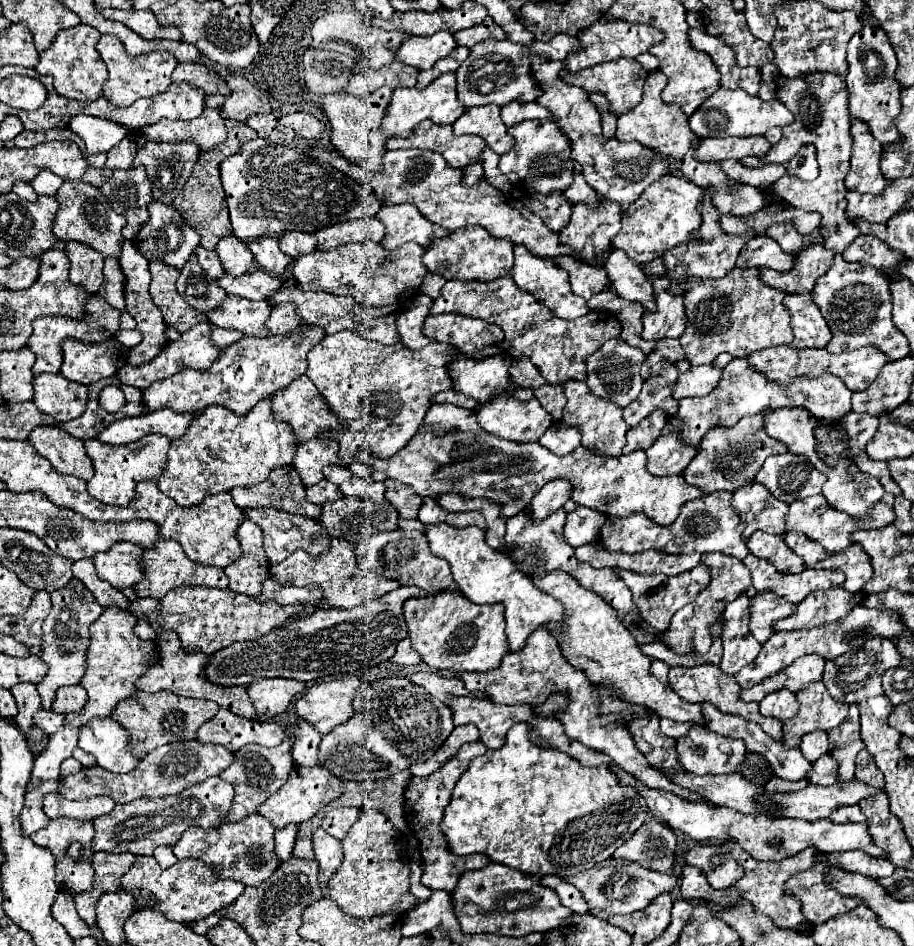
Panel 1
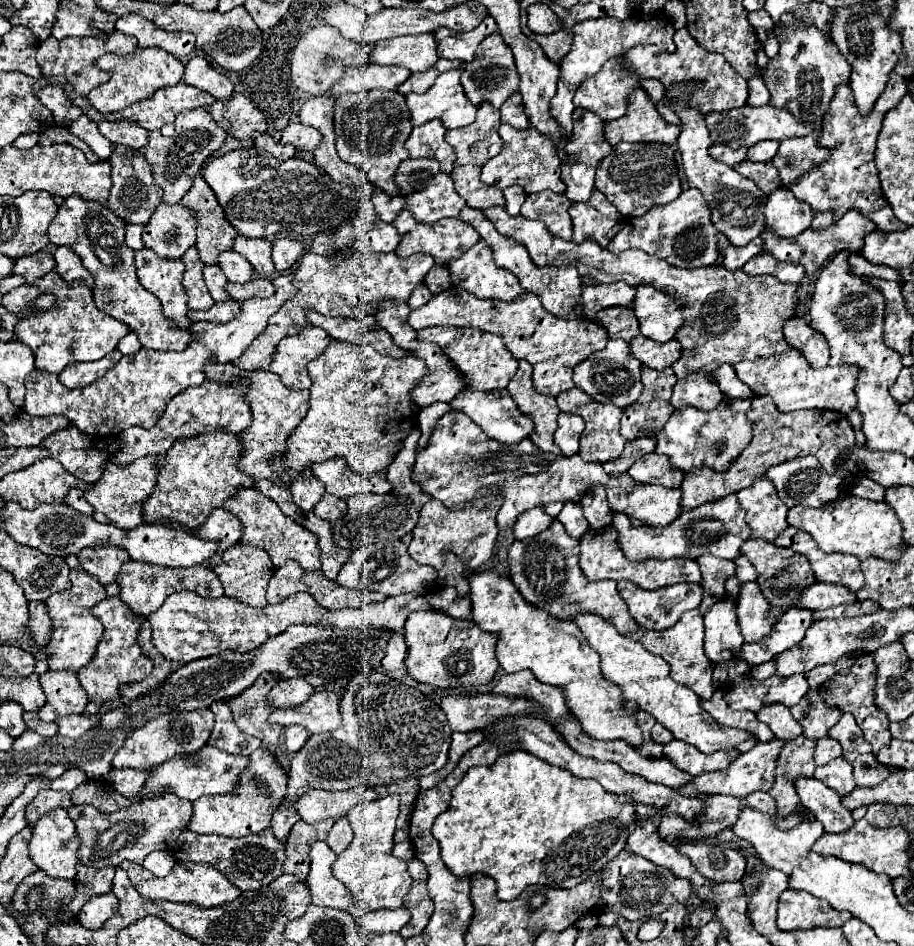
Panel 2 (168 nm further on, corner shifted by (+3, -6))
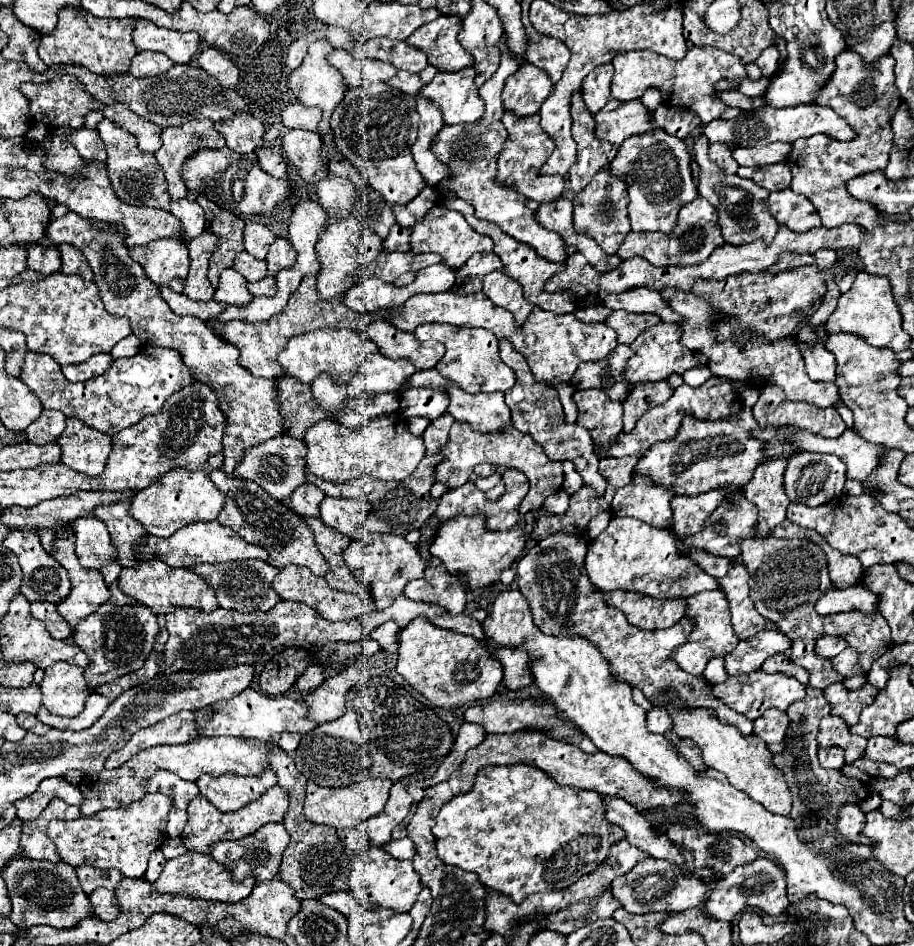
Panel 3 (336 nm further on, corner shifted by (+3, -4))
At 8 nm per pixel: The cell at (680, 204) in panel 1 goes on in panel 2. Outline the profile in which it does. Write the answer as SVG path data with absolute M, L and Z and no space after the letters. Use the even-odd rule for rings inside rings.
M687 188L679 194L677 200L665 206L651 206L641 218L629 218L607 248L613 254L637 248L651 256L659 256L673 266L699 268L717 262L717 228L713 228L709 206L701 192Z

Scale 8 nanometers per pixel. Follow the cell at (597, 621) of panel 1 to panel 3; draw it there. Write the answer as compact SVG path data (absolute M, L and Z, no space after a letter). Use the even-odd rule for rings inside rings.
M667 702L667 706L663 706L663 708L669 712L669 716L675 722L673 732L677 732L681 738L693 740L701 748L703 762L707 768L723 772L727 776L729 784L733 784L737 790L745 792L749 798L761 802L769 812L789 816L789 812L791 812L789 786L785 784L783 772L773 764L773 754L765 748L765 742L759 736L749 734L745 738L743 734L739 734L737 728L717 720L713 710L707 710L707 708L679 710L671 702Z

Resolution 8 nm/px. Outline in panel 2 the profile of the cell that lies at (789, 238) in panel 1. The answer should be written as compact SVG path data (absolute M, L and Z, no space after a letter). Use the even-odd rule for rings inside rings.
M777 188L769 194L769 202L765 206L767 228L781 238L795 238L803 230L809 228L813 210L809 204L793 198L793 192L787 188Z

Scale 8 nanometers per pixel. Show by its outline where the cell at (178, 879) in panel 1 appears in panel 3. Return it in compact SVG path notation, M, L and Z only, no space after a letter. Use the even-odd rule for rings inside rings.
M185 852L183 856L177 856L177 858L165 862L165 868L163 868L161 876L155 880L153 888L157 892L171 892L171 894L185 892L189 896L197 896L197 898L203 898L203 900L239 902L239 900L243 900L251 894L255 884L257 884L257 880L253 876L247 876L243 882L233 880L233 874L225 866L217 864L211 856L205 856L205 854L199 854L199 852Z

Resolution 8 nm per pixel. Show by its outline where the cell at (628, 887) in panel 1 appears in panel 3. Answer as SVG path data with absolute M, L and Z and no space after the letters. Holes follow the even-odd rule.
M649 856L641 860L633 870L625 876L613 880L613 896L621 902L621 906L631 914L647 914L647 912L683 912L699 906L707 896L707 884L697 878L683 876L677 864L667 860L657 860Z

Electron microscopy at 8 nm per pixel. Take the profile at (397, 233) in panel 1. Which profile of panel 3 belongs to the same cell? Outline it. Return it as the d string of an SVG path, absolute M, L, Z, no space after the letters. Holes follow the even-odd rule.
M435 206L431 208L429 216L425 216L419 224L413 226L411 230L411 250L415 254L427 254L427 252L437 252L443 256L445 264L451 266L453 270L461 268L475 252L491 252L493 250L493 240L489 236L477 234L467 220L461 216L461 212L449 210L445 206Z

